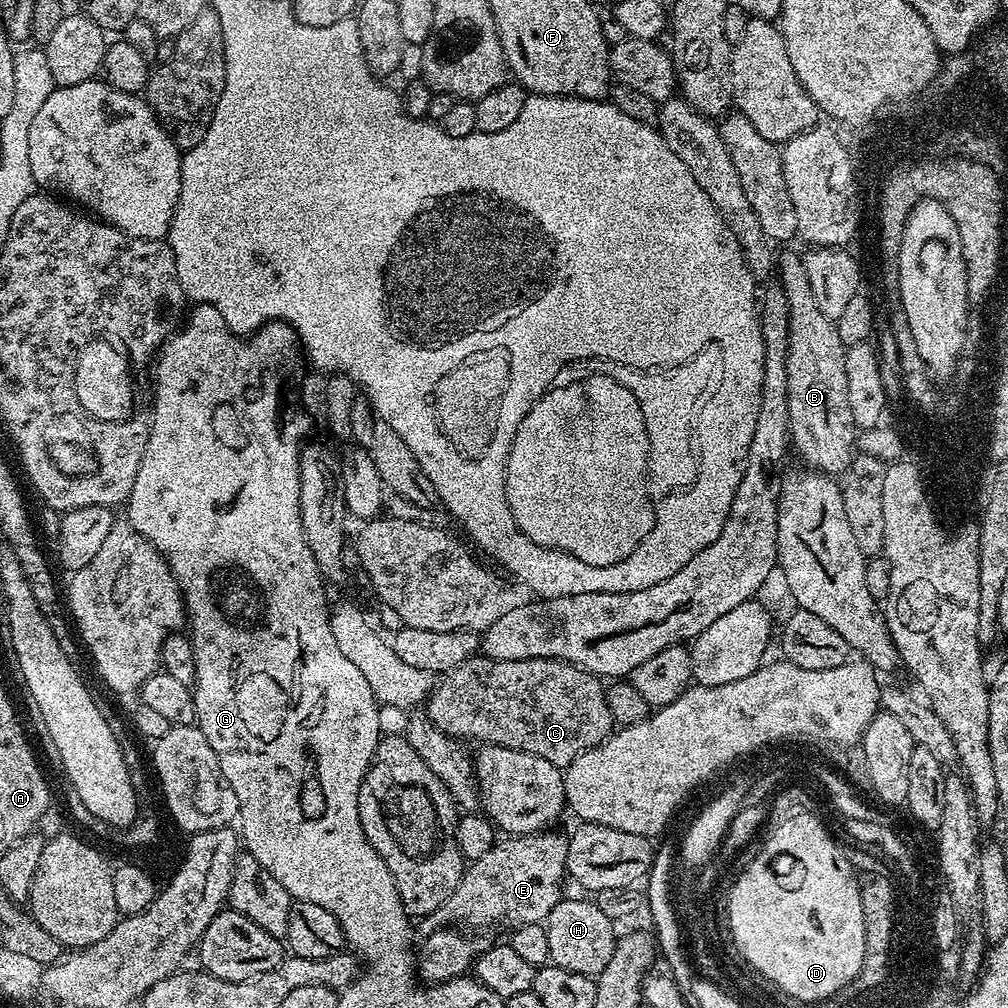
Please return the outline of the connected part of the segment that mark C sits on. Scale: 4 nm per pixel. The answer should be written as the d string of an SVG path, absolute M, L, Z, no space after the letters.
M477 654L441 680L444 681L433 687L426 701L426 719L433 727L465 741L480 740L481 745L506 746L538 754L538 758L546 758L546 762L561 770L586 750L597 748L614 731L605 681L565 660L491 660L489 656Z

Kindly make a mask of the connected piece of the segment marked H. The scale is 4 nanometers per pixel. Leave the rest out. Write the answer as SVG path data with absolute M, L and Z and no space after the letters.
M562 898L556 903L554 910L550 910L546 921L546 938L550 942L551 963L557 964L562 970L572 970L574 974L584 974L595 978L600 975L602 970L606 970L606 962L610 962L616 949L618 932L612 920L606 918L606 914L602 914L602 910L598 910L598 906L591 899L568 900L568 898Z

